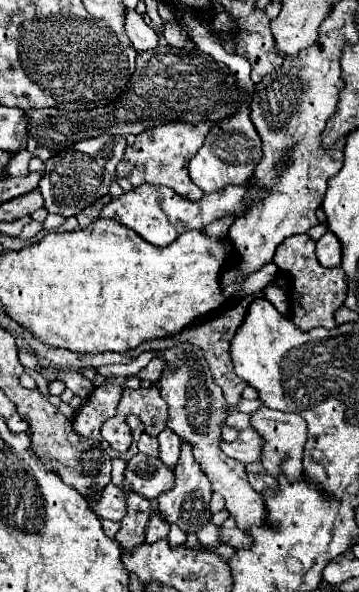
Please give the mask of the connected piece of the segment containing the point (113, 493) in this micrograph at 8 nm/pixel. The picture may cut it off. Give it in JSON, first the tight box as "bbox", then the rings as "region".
{"bbox":[86,483,126,521],"region":[[[108,483],[104,489],[98,491],[98,495],[88,495],[86,501],[92,507],[92,511],[98,517],[102,517],[102,519],[120,521],[126,515],[126,499],[124,499],[124,493],[114,483]]]}

